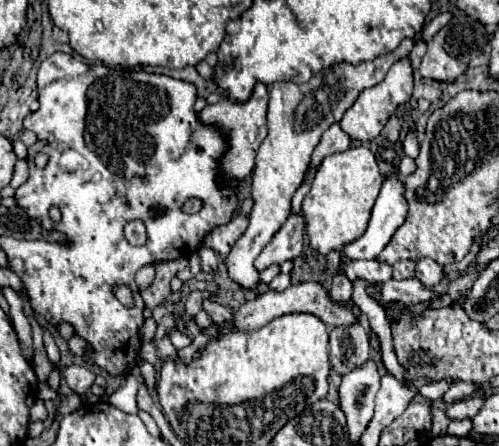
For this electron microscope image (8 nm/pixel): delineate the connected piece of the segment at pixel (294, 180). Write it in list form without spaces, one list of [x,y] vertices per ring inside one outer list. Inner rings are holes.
[[[393,52],[377,56],[375,60],[369,60],[363,64],[335,62],[329,68],[325,68],[323,72],[315,74],[305,84],[275,82],[269,86],[269,112],[267,112],[269,136],[261,142],[261,146],[257,150],[253,186],[251,186],[251,196],[255,200],[255,206],[253,206],[253,212],[249,218],[249,228],[227,254],[229,276],[239,286],[255,288],[259,284],[259,272],[255,270],[253,260],[259,256],[259,252],[265,248],[265,244],[273,238],[273,234],[289,218],[291,198],[303,182],[311,152],[317,146],[321,134],[331,124],[341,122],[343,114],[357,100],[359,92],[379,84],[395,62],[397,62],[397,58]]]

